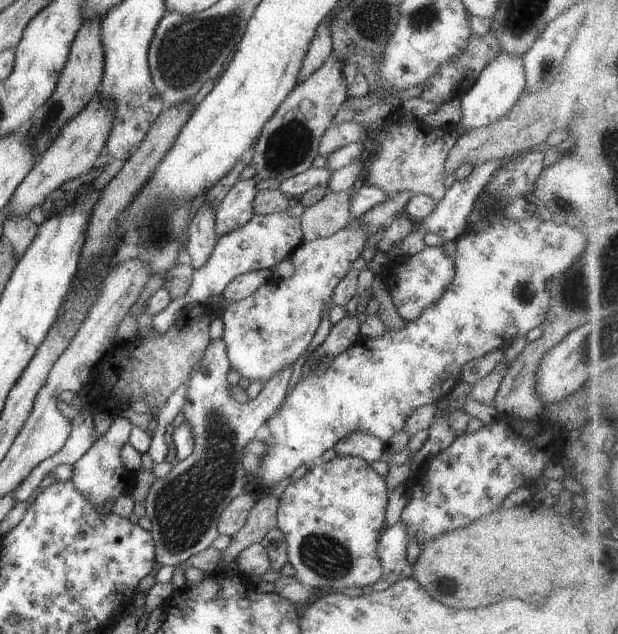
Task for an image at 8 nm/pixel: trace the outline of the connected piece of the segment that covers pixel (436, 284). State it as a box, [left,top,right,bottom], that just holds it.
[389,246,455,323]

